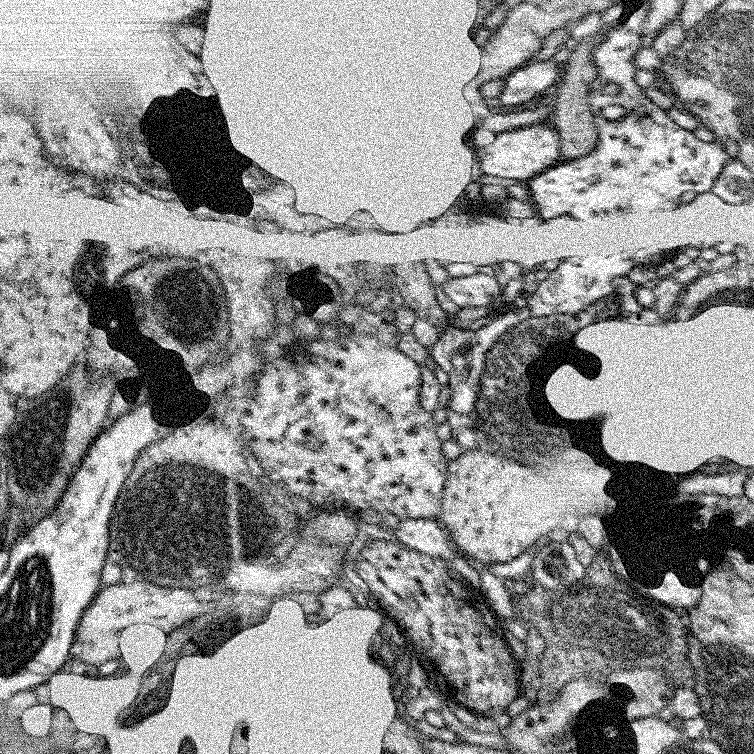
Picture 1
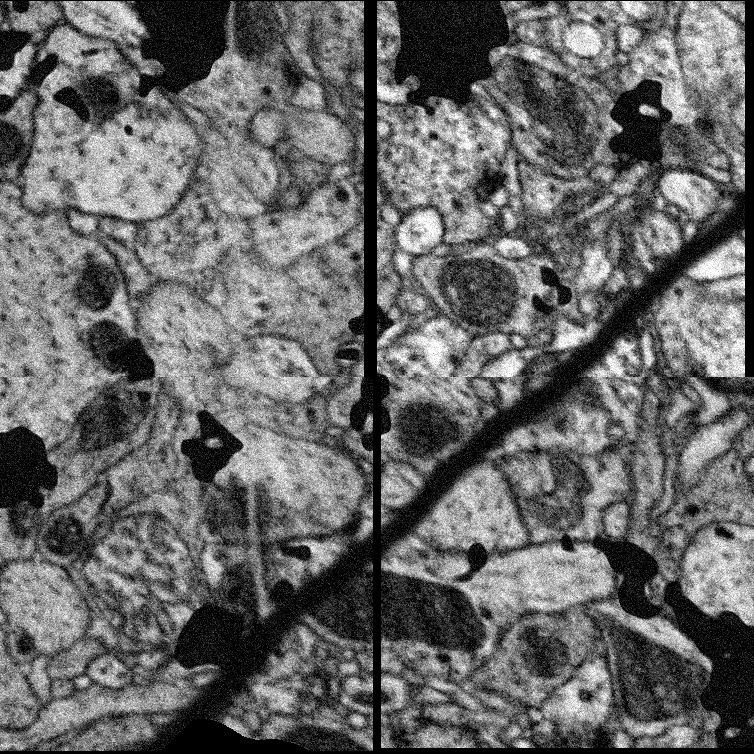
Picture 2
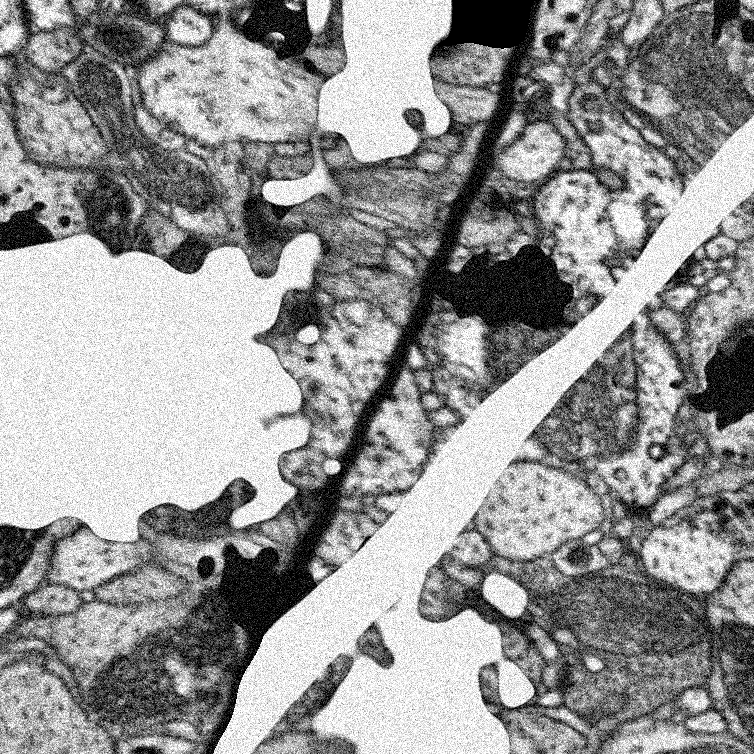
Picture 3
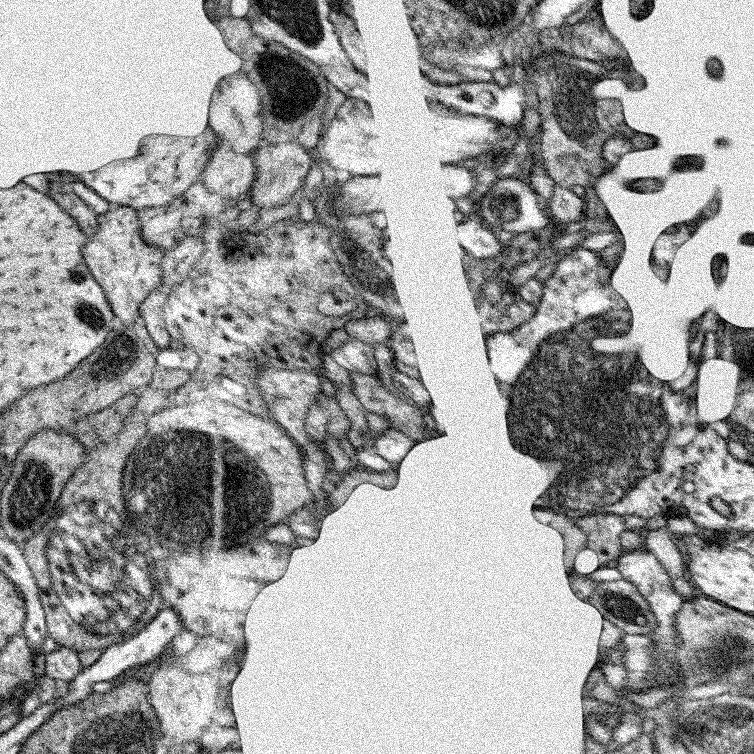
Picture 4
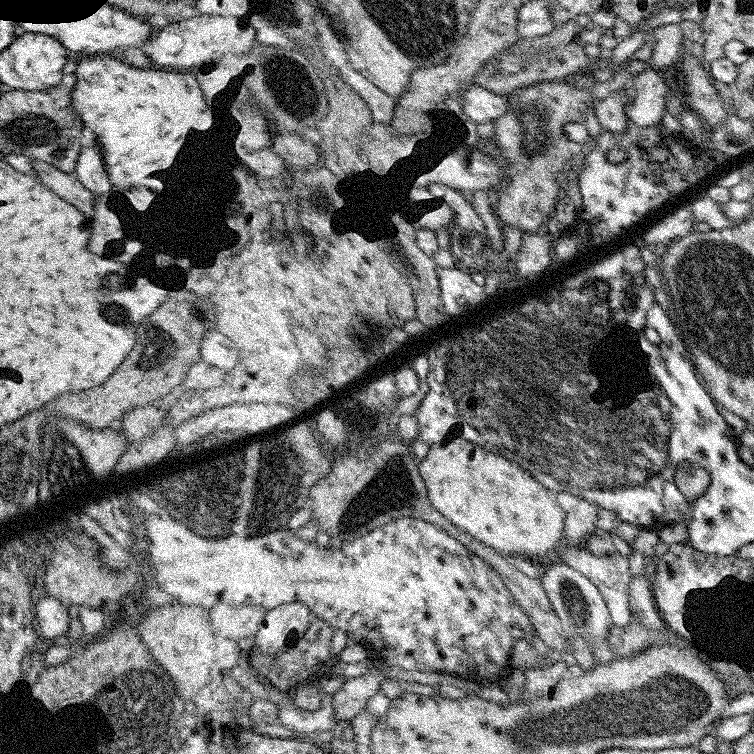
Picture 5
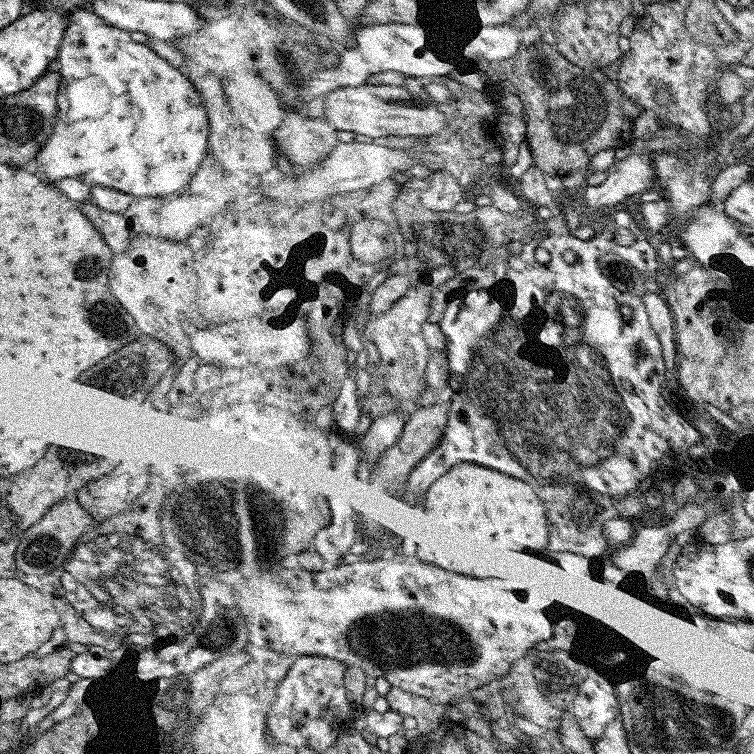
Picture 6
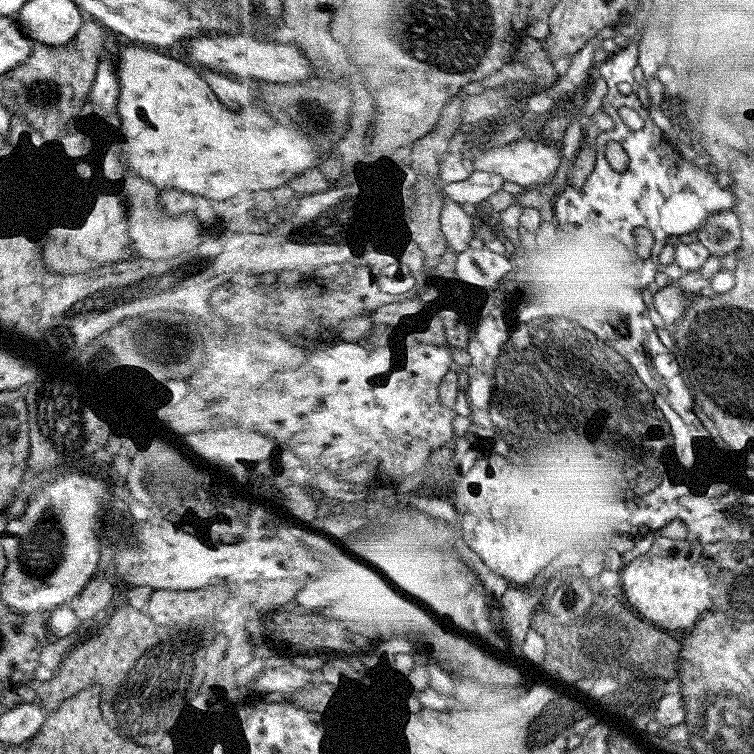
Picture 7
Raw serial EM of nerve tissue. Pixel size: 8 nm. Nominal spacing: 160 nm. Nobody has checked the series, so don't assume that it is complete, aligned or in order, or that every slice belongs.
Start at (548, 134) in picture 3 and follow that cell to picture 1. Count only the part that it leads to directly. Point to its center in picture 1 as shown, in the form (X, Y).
(519, 154)

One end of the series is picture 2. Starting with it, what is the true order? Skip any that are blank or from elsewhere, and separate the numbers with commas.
2, 6, 4, 5, 7, 1, 3

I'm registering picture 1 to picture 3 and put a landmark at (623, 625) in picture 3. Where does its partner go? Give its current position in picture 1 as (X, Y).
(596, 635)

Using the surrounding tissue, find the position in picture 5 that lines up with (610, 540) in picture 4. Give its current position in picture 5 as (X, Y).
(590, 535)

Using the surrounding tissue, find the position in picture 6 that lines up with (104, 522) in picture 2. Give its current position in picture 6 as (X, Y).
(84, 544)

